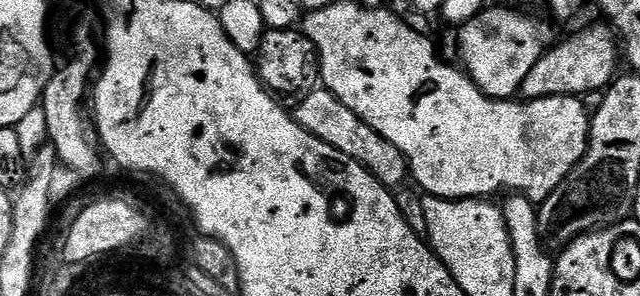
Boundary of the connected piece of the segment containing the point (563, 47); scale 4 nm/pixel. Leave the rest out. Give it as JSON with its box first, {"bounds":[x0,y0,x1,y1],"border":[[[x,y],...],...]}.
{"bounds":[519,24,619,101],"border":[[[608,24],[589,25],[586,29],[578,31],[574,37],[569,37],[566,41],[561,41],[557,46],[550,48],[531,67],[531,75],[523,79],[519,93],[522,98],[537,101],[541,97],[567,97],[570,95],[582,95],[596,89],[605,89],[618,76],[617,70],[617,53],[619,57],[619,37]]]}

